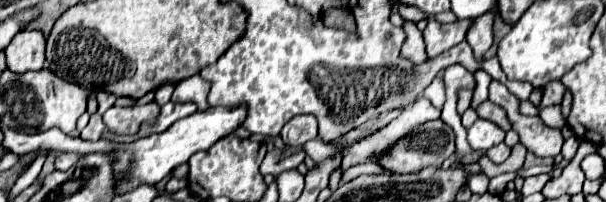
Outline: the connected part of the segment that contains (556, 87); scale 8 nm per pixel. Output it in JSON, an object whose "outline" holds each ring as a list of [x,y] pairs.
{"outline":[[[559,80],[553,82],[553,84],[543,86],[543,100],[541,100],[541,108],[543,108],[543,106],[551,106],[551,104],[561,104],[563,94],[565,94],[565,86],[563,86]]]}

